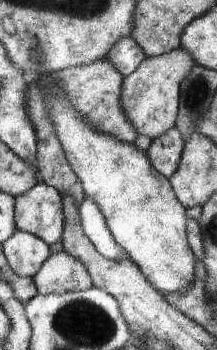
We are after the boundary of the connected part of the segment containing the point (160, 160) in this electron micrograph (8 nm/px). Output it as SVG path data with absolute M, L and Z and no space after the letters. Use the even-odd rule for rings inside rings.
M175 126L165 136L152 140L151 146L146 150L154 169L165 178L173 176L179 166L183 152L184 138Z

